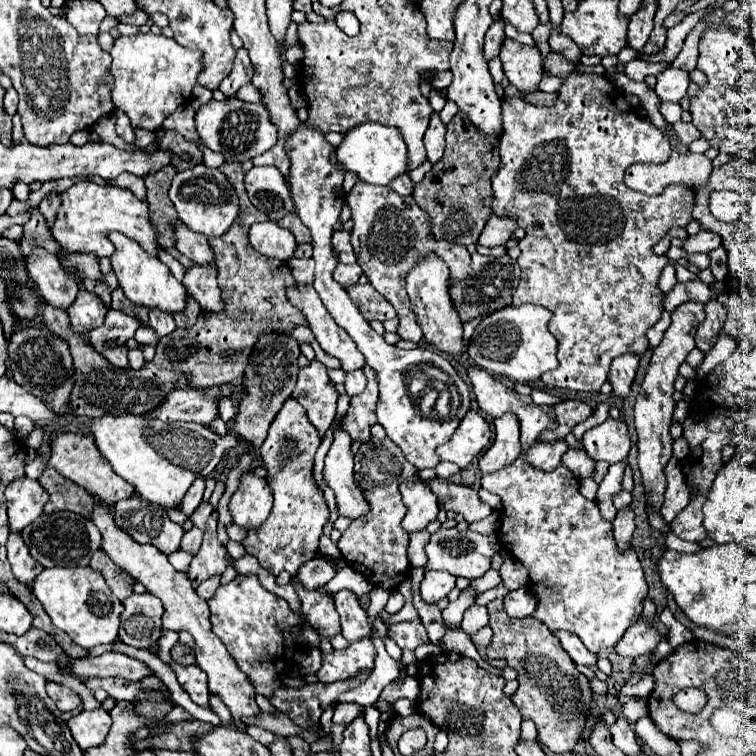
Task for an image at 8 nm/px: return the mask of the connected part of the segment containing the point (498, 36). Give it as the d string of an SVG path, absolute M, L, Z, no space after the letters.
M497 15L485 33L485 59L487 61L499 55L503 39L505 39L505 19L501 15Z

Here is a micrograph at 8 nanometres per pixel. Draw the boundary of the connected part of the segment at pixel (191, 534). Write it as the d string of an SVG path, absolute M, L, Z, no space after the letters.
M193 527L189 529L185 535L183 535L183 541L181 541L181 549L195 555L199 551L199 545L201 545L201 539L203 539L203 531Z

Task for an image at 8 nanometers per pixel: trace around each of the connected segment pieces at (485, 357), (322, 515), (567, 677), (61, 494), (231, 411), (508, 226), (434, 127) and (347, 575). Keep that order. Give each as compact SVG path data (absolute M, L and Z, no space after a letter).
M507 305L487 315L469 339L467 353L473 363L495 377L509 377L511 381L537 381L545 371L557 367L557 341L549 333L547 325L551 311L539 305Z
M293 397L287 399L273 419L265 443L261 445L261 459L267 469L267 483L273 491L275 503L263 527L249 531L241 543L245 551L257 557L261 567L273 575L287 571L295 577L299 567L315 557L321 529L329 521L329 507L323 497L323 489L313 479L313 457L319 445L319 431L315 431L315 425L309 423L303 407Z
M493 599L489 605L489 627L493 629L493 641L487 649L489 659L503 659L517 671L519 689L511 697L523 719L529 719L537 727L539 743L553 753L571 751L583 733L587 713L593 707L593 691L589 679L579 673L573 659L563 651L559 639L535 619L513 619L503 611L503 599Z
M45 467L45 471L39 477L39 483L49 493L49 503L45 507L45 513L67 509L89 517L93 497L83 487L79 487L77 483L71 483L51 467Z
M223 399L223 403L219 403L219 417L225 423L231 423L233 417L235 417L235 403L229 401L229 399Z
M491 215L489 217L489 221L487 221L487 225L485 225L485 229L483 229L483 233L481 233L481 237L479 237L479 245L483 245L483 247L495 247L495 245L505 245L511 237L513 237L513 233L519 229L519 225L517 225L517 221L513 221L513 219L509 219L509 215L505 215L505 217L499 217L499 215Z
M433 113L431 115L431 123L429 123L429 129L423 137L425 141L425 149L427 149L427 159L431 163L437 163L443 155L443 149L445 149L445 123L439 119L439 113Z
M347 565L347 567L343 567L343 569L337 571L337 575L325 585L325 589L327 589L329 593L335 593L335 589L337 589L337 591L339 591L339 589L351 589L357 597L361 597L363 593L369 593L369 591L373 589L373 583L369 583L361 573L353 571L353 569Z

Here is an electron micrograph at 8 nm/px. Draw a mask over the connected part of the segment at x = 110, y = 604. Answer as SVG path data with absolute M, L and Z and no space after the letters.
M55 567L45 569L33 581L33 593L51 617L53 625L65 631L83 649L113 643L119 633L121 601L111 593L103 575L91 567Z

